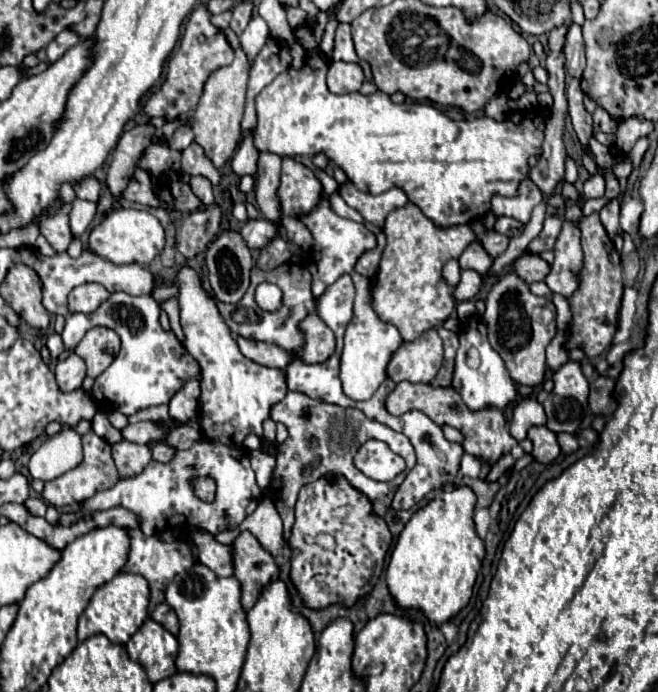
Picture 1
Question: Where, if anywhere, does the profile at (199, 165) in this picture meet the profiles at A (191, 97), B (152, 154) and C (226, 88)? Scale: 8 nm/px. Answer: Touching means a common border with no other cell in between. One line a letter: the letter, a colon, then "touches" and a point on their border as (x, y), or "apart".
A: apart
B: touches (180, 160)
C: touches (207, 156)

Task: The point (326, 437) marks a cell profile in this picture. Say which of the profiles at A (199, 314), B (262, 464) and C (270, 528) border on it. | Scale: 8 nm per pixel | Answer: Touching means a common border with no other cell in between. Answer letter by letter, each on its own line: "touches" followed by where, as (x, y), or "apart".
A: touches (277, 402)
B: touches (273, 475)
C: touches (279, 516)

